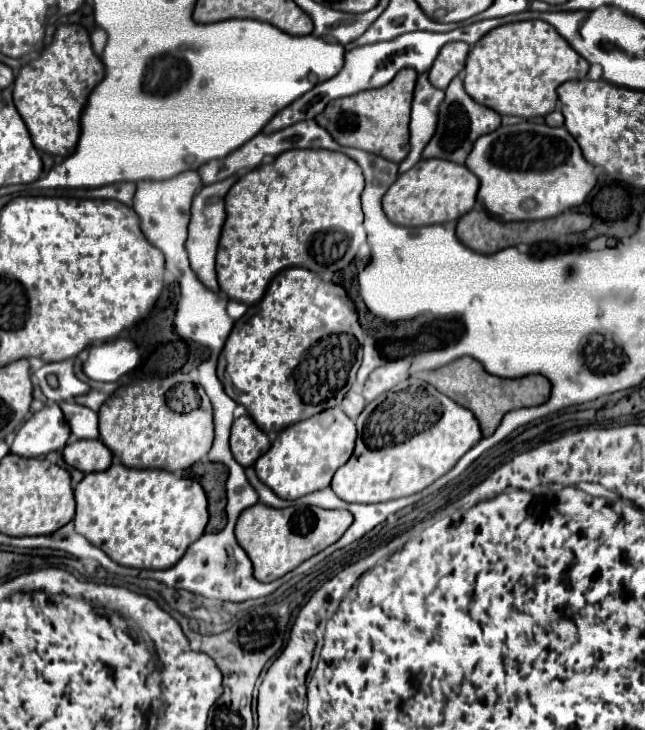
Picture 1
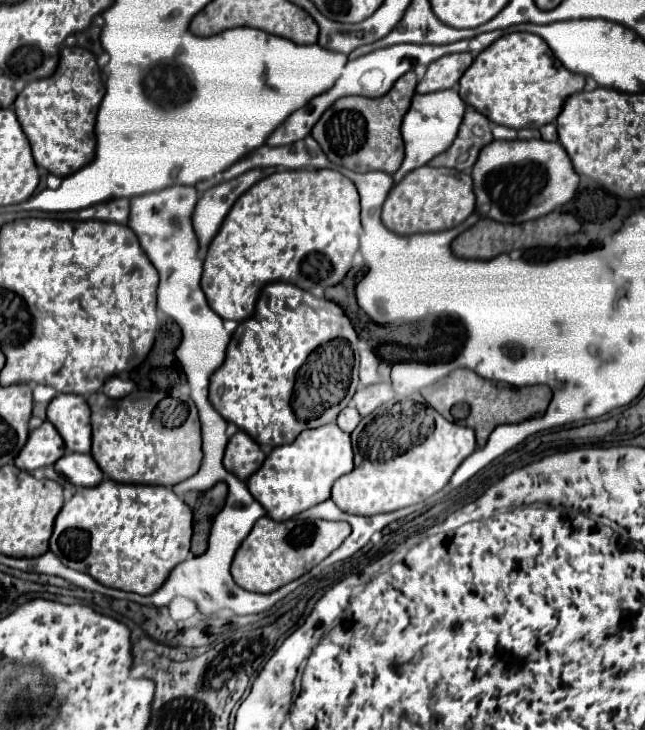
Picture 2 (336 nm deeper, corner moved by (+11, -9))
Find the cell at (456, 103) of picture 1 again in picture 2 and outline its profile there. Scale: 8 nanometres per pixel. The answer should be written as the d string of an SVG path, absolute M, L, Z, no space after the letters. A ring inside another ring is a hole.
M475 109L465 113L465 119L459 127L457 139L453 145L429 161L431 167L451 167L457 171L471 171L477 161L479 151L493 141L491 121Z

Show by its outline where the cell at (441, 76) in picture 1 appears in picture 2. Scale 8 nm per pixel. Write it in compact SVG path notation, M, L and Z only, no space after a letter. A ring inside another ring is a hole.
M455 53L445 55L437 61L433 61L425 73L425 77L417 85L417 93L433 93L441 89L457 87L461 75L467 71L467 67L473 63L471 53Z

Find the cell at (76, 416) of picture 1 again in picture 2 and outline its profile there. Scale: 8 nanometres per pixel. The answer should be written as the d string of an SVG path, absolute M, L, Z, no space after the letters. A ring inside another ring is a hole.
M57 395L47 407L47 419L55 425L69 451L91 451L91 409L81 395Z

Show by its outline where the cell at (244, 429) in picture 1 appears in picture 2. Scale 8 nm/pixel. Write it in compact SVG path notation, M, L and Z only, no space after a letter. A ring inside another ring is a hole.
M237 431L225 449L225 459L223 465L237 475L241 481L247 481L257 467L265 461L265 453L261 451L259 443L255 443L245 431Z

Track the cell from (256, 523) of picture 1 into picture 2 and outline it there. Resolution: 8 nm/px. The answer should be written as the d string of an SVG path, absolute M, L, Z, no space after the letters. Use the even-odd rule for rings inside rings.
M261 517L247 539L237 549L237 555L231 565L231 575L237 581L239 587L255 593L271 593L307 571L311 571L315 565L319 565L325 557L329 557L351 533L351 527L347 523L335 523L335 521L311 521L311 519L291 519L277 523L269 517Z

